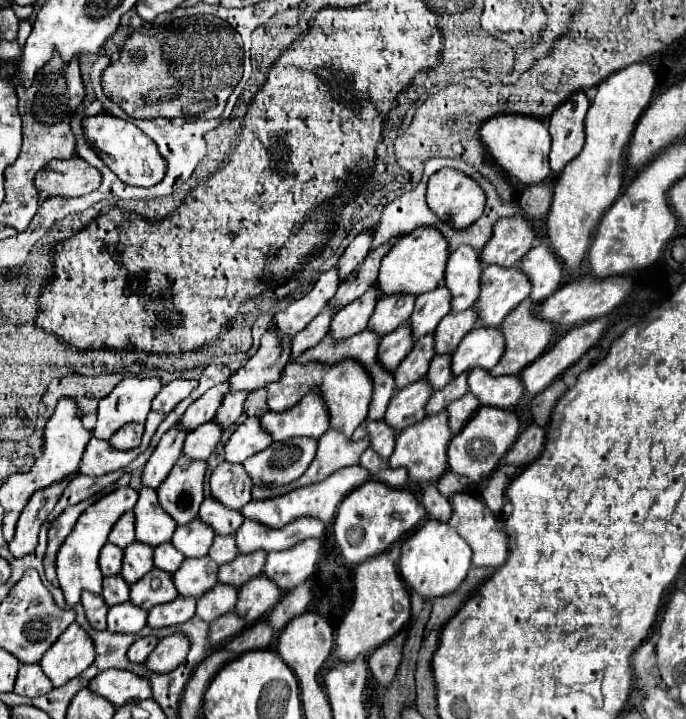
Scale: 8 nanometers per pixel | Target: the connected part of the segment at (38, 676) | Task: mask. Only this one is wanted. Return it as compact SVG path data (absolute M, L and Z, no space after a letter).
M22 665L20 667L14 693L34 699L34 697L50 693L52 689L54 689L54 685L48 681L48 677L40 665Z

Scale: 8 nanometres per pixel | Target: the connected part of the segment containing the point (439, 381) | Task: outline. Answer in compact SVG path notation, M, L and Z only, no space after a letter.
M434 355L426 379L432 383L434 389L442 389L446 383L450 383L452 381L452 375L450 375L450 355L442 355L442 357Z

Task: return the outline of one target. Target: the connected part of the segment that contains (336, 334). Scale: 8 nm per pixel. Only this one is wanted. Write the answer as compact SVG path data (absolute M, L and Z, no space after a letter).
M372 285L362 297L358 297L358 301L352 301L350 305L344 305L344 309L336 311L330 325L330 335L334 339L344 339L364 331L374 313L376 301L378 301L378 293L374 293L374 285Z

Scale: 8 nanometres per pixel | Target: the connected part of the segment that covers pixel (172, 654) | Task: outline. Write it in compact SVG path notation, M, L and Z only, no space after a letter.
M176 631L158 641L154 651L146 659L146 665L156 673L168 673L186 659L188 651L190 651L190 639L186 637L186 633Z

